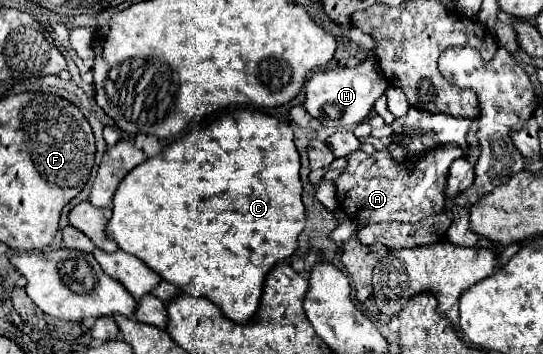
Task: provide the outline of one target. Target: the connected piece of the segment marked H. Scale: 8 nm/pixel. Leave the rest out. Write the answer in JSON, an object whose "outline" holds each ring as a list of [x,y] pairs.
{"outline":[[[375,59],[363,61],[355,69],[341,67],[341,69],[315,71],[305,85],[305,109],[307,113],[311,113],[311,117],[319,119],[323,127],[347,129],[371,117],[373,103],[383,95],[385,89],[387,89],[387,81]]]}

